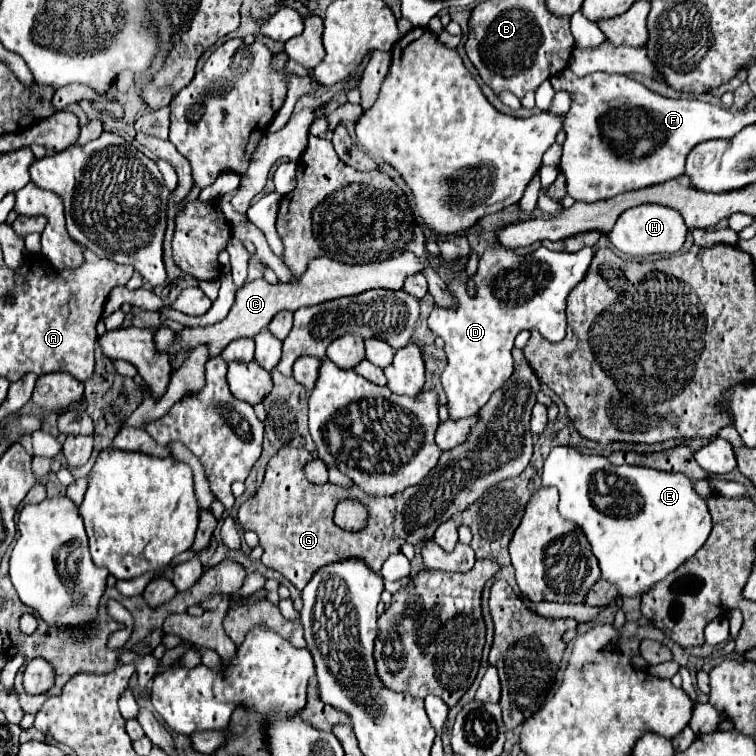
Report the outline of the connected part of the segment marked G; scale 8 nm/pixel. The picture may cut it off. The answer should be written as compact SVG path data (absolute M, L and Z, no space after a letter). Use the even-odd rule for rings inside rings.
M513 349L513 359L515 373L481 407L477 413L479 419L469 431L467 441L441 453L437 465L427 473L425 481L405 489L403 493L391 497L373 497L361 491L357 485L349 489L333 483L313 485L303 473L313 455L305 449L279 449L267 463L263 483L239 507L237 513L241 529L255 531L259 535L265 551L261 563L279 571L299 591L303 591L303 587L321 567L353 557L365 561L371 571L379 573L383 561L397 553L403 543L419 545L433 539L433 533L441 523L465 511L485 493L485 489L503 479L521 475L533 453L529 417L537 401L535 393L539 391L539 381L519 349ZM347 497L359 499L369 507L369 523L359 533L349 533L333 523L335 505Z

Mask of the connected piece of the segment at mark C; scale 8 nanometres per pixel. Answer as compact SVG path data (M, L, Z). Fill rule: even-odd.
M403 253L401 257L395 257L395 259L389 259L389 261L367 263L367 265L345 265L345 263L327 259L327 257L319 257L319 259L309 261L305 275L297 281L271 285L265 279L255 279L255 281L245 283L243 287L237 289L235 303L233 303L229 315L215 325L183 327L181 331L175 331L175 329L169 329L167 325L161 325L155 331L155 347L157 347L159 353L167 353L171 357L171 355L177 355L179 351L191 351L199 345L207 345L209 357L217 357L229 345L229 341L235 341L235 339L241 339L241 337L255 337L283 309L297 311L299 307L311 307L311 305L319 305L319 303L339 299L339 297L353 297L353 295L365 293L369 289L397 291L397 289L403 289L403 283L405 283L407 277L411 277L415 273L423 273L427 267L431 267L431 269L447 267L451 273L459 273L459 271L465 271L467 261L469 261L469 255L459 257L457 261L455 259L443 261L439 255L425 255L423 259L419 259L413 253Z

